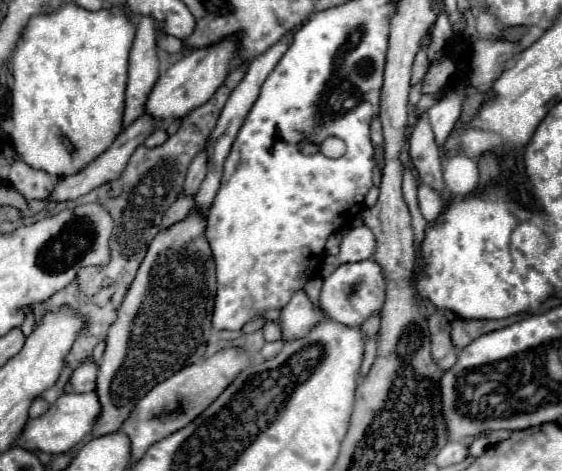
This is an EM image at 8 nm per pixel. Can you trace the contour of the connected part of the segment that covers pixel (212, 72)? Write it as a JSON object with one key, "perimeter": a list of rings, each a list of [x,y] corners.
{"perimeter":[[[224,39],[212,47],[206,49],[196,49],[188,55],[184,55],[182,59],[174,61],[156,81],[156,85],[152,87],[148,99],[146,99],[146,115],[154,117],[154,121],[160,127],[168,127],[168,123],[184,119],[190,109],[206,103],[214,91],[222,85],[222,81],[226,79],[228,71],[230,71],[230,61],[236,57],[236,41]]]}

